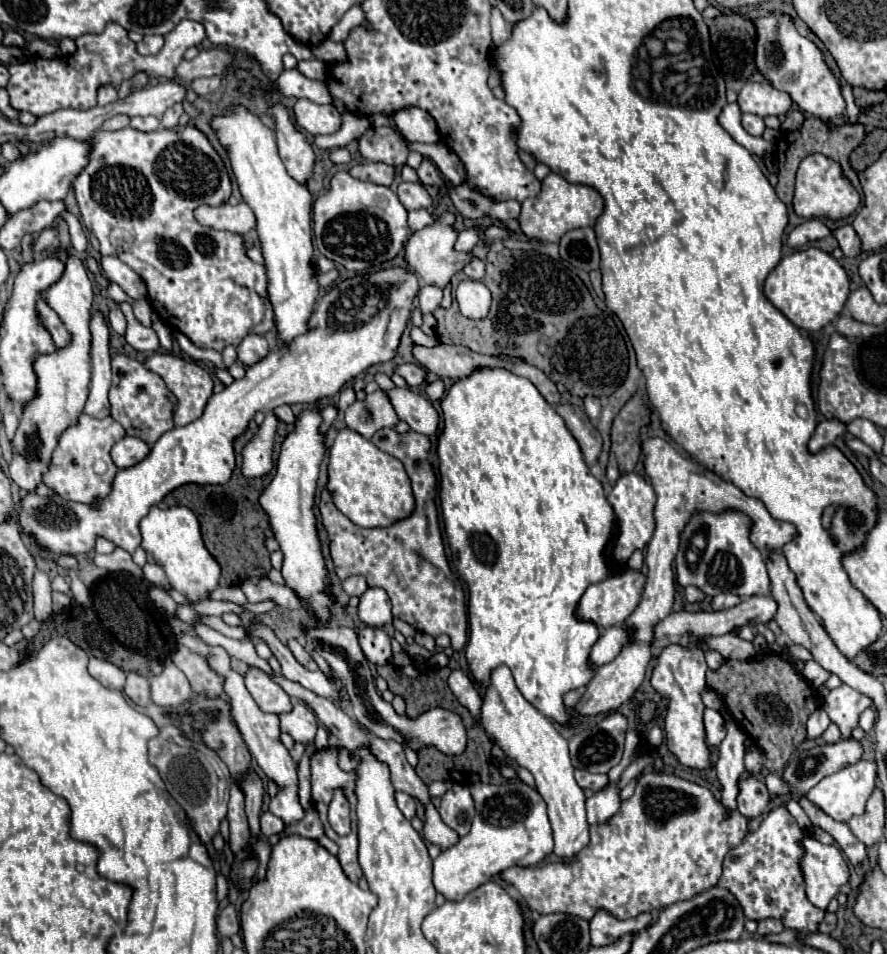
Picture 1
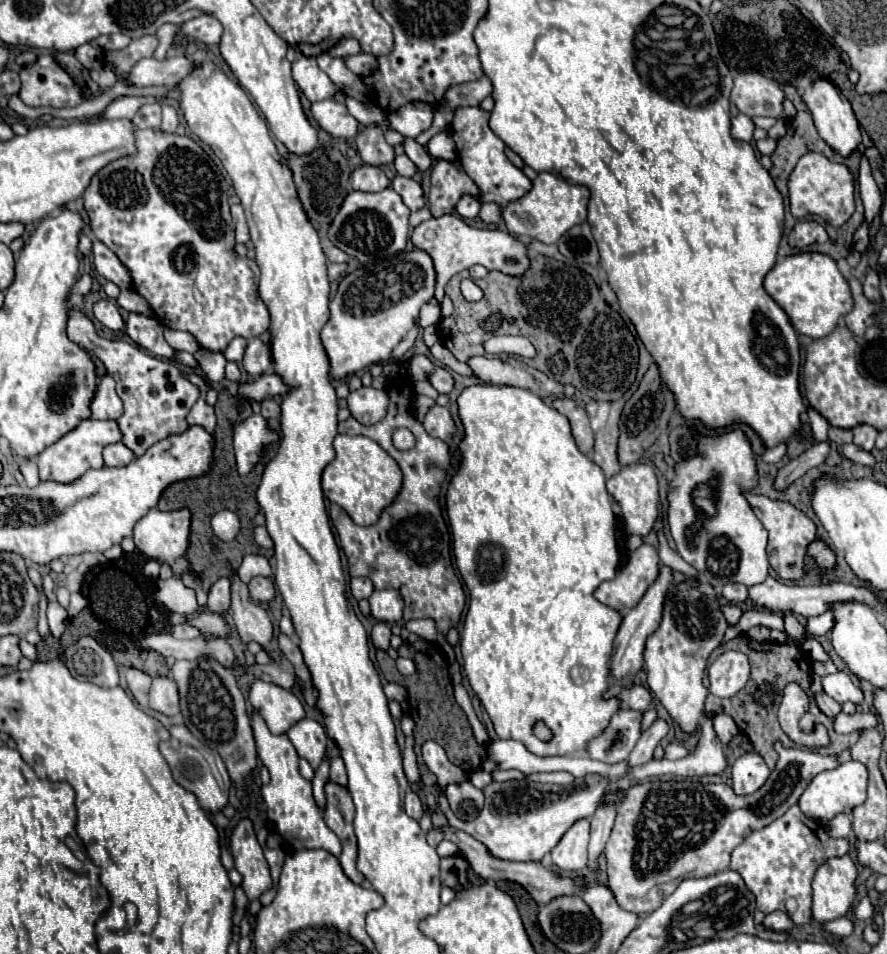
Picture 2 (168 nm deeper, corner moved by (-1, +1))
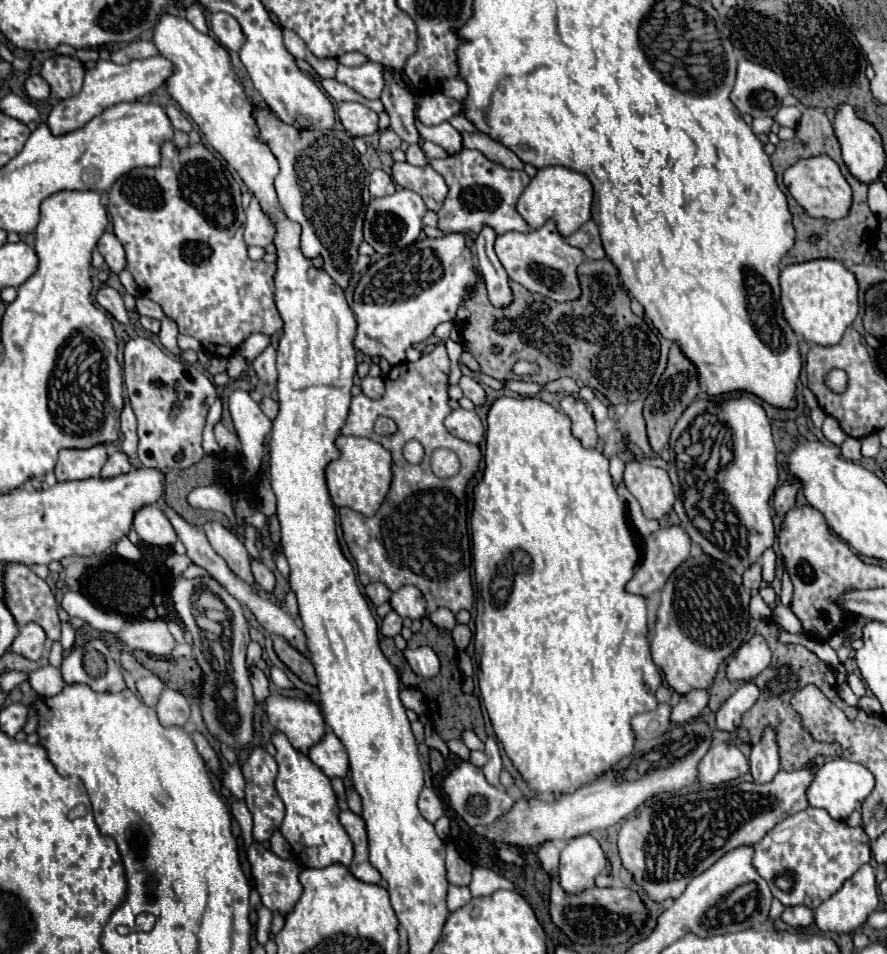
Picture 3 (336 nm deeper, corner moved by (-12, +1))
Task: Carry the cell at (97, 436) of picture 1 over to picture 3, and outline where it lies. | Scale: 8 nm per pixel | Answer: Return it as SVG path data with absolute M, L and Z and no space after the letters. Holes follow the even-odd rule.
M99 444L99 448L87 448L87 450L63 450L59 452L55 476L59 482L95 478L99 476L105 460L107 460L105 444Z

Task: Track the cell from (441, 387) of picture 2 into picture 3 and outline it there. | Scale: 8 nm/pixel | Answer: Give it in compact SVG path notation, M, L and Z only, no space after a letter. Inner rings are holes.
M463 376L459 386L463 388L463 394L475 404L475 406L483 406L485 404L485 390L479 386L479 382L475 382L471 376Z

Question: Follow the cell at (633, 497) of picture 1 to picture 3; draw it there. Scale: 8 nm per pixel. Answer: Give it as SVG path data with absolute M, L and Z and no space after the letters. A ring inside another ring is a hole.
M629 462L623 480L631 494L639 500L647 518L661 520L673 508L673 484L665 470L643 462Z

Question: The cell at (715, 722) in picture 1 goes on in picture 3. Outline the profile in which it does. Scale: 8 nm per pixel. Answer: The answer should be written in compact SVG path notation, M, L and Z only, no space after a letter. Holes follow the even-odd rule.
M731 742L713 744L711 752L707 752L707 756L699 762L699 780L713 786L735 780L747 772L749 772L747 758Z

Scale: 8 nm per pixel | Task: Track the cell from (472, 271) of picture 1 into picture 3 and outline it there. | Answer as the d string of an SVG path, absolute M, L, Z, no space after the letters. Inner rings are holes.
M483 228L477 236L477 242L473 246L479 270L485 278L485 286L489 292L489 300L495 308L505 308L513 302L513 292L509 286L509 276L503 268L503 264L499 262L495 250L495 232L491 228Z

